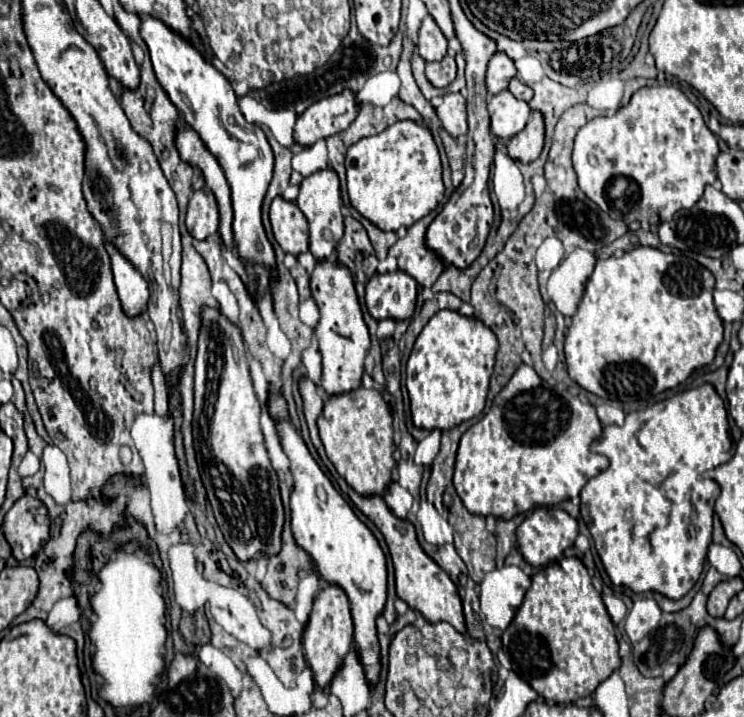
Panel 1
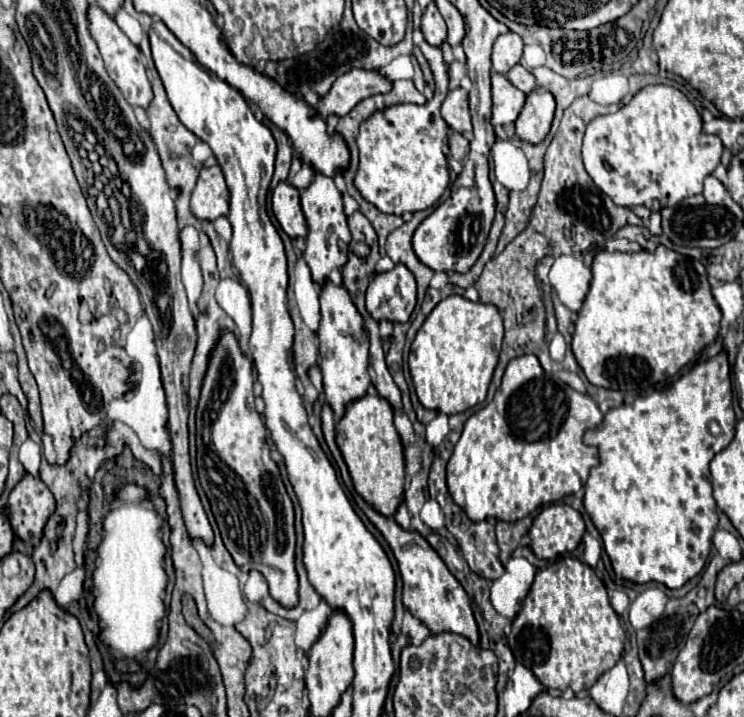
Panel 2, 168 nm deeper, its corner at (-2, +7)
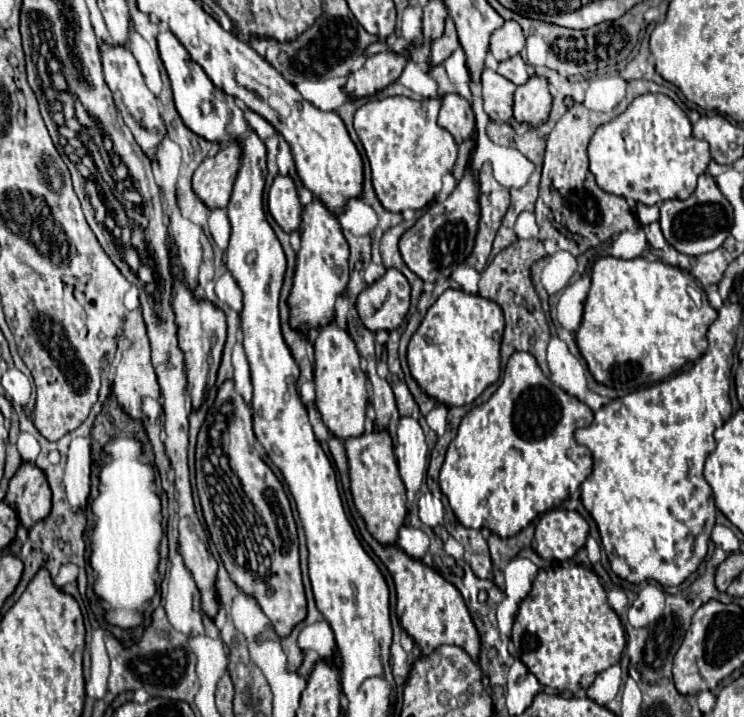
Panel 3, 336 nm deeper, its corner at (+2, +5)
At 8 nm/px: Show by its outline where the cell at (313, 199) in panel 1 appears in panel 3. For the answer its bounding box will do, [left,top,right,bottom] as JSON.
[290,198,348,328]

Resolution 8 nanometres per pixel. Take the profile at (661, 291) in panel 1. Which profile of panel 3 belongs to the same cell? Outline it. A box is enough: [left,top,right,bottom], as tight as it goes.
[576,256,718,392]

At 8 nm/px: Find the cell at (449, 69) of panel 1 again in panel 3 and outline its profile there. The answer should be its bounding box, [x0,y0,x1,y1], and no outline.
[354,96,456,212]

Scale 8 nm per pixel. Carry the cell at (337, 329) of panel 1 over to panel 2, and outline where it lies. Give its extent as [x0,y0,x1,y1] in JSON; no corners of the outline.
[318,282,370,418]

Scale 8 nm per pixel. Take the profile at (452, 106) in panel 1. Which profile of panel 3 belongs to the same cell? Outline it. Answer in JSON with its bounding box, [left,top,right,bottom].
[438,94,474,142]

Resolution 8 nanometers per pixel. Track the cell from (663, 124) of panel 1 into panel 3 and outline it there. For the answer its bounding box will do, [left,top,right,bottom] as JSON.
[588,94,712,206]

